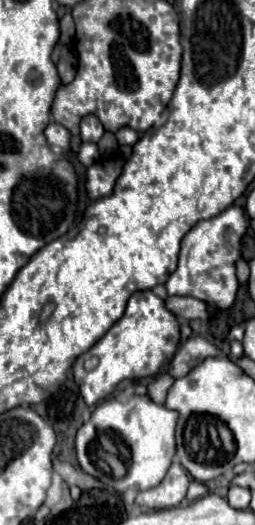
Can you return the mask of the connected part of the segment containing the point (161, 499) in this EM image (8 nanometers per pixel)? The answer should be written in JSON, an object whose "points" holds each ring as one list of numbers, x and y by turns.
{"points":[[174,459,160,485,136,495,136,505,146,507,146,509,176,507,186,497,188,483,190,483,190,479,188,479,186,469,178,463,178,459]]}

